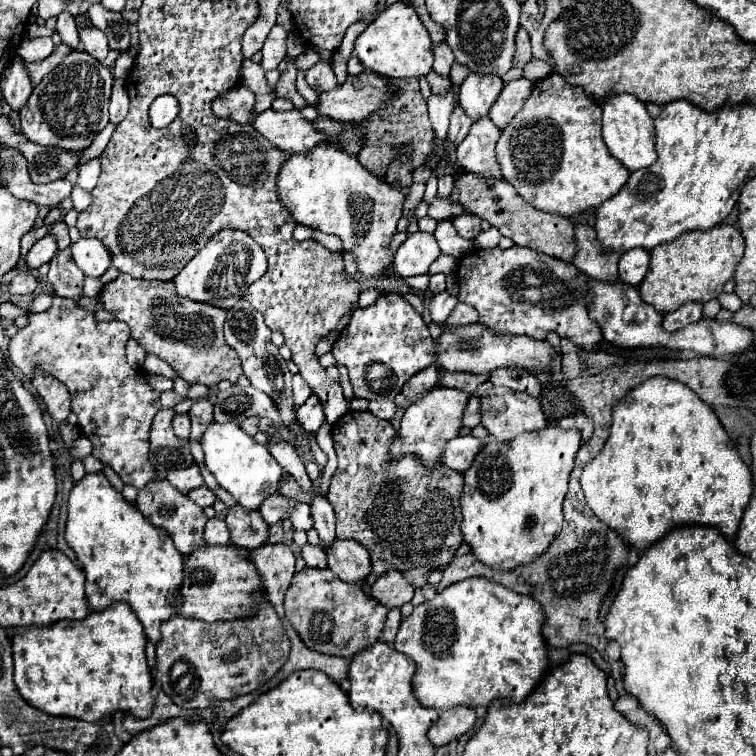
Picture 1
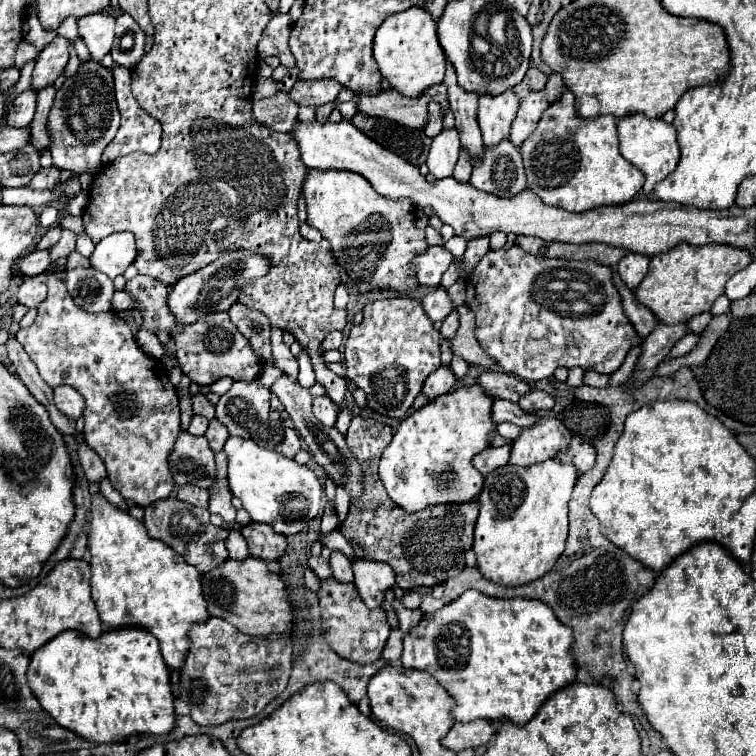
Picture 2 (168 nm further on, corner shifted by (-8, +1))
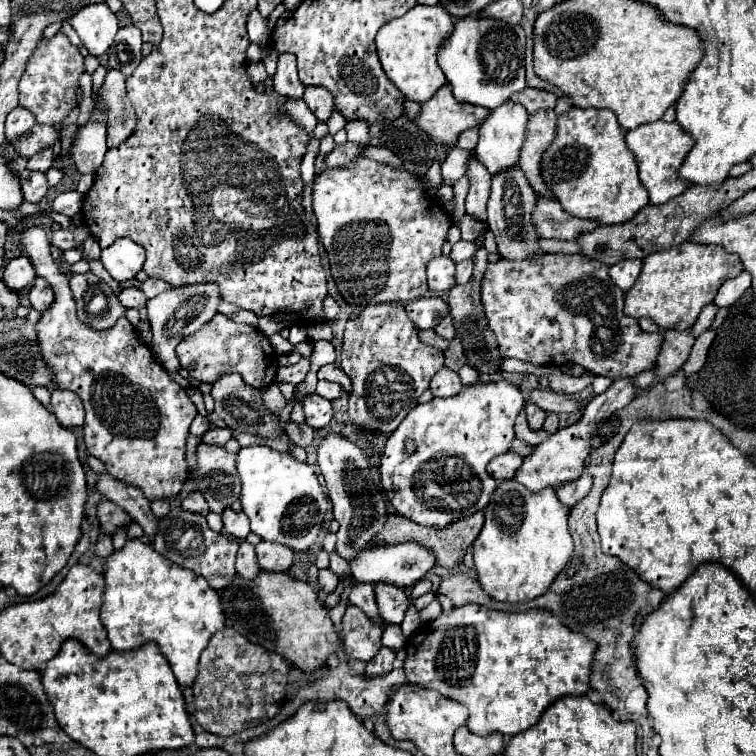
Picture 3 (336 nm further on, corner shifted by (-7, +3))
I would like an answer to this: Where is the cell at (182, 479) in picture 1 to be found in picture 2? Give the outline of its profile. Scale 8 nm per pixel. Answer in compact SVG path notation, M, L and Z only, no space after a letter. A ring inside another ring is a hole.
M183 484L177 488L177 498L183 502L189 502L193 506L207 508L207 490L195 486L195 484Z

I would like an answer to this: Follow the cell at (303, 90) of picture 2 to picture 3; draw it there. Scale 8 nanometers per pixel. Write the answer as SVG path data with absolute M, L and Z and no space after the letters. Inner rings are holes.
M308 86L304 92L304 102L308 104L308 108L316 114L320 122L326 122L334 112L334 98L326 88Z

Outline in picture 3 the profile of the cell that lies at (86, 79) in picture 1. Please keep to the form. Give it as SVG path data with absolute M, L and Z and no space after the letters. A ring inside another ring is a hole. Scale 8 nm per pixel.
M96 110L92 112L86 126L78 128L76 142L72 146L72 162L78 172L96 172L102 166L106 154L106 122L104 116L96 118Z

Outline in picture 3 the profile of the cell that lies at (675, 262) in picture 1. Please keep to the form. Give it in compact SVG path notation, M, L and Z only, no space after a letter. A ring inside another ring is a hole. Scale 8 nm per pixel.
M684 242L670 250L650 254L636 284L626 292L624 312L632 318L652 318L664 330L686 330L690 328L702 308L710 304L728 278L738 276L744 270L740 256L726 252L722 246Z

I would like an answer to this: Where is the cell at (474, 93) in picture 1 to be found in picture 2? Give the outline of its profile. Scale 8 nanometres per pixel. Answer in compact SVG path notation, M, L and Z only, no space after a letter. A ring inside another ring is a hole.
M505 90L503 94L481 94L477 122L483 132L483 144L493 146L509 136L511 122L515 120L519 108L519 98L515 98L513 90Z

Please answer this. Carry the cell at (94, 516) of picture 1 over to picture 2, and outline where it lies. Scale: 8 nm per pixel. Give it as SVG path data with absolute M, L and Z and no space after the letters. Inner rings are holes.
M93 494L87 536L91 552L91 596L105 628L147 628L159 640L165 662L179 670L189 650L189 626L209 618L199 572L181 554L167 548L165 542L153 540L143 522L111 504L103 494Z

